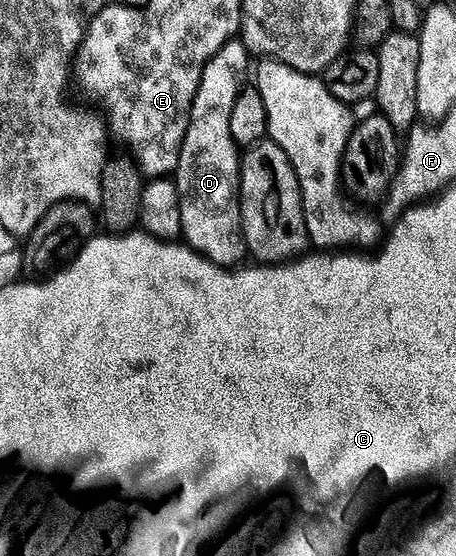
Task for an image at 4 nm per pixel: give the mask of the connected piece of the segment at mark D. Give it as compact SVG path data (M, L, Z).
M228 40L203 65L197 92L191 101L181 156L175 165L173 181L179 193L181 238L203 258L218 266L234 267L245 258L243 229L239 223L240 147L229 132L233 100L249 78L249 55L241 40Z

